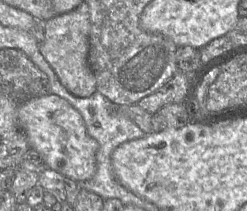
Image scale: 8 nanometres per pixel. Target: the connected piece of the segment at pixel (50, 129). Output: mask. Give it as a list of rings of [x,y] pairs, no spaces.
[[[51,93],[33,98],[19,107],[18,119],[30,148],[41,155],[47,168],[78,183],[94,177],[99,144],[88,134],[80,112],[67,100]]]

